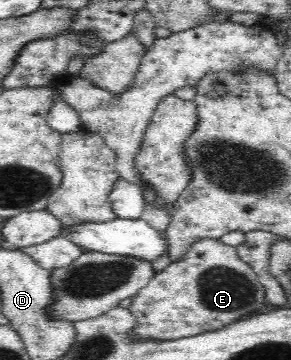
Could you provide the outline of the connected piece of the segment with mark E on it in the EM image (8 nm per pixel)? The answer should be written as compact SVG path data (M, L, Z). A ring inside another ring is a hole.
M207 238L192 243L186 255L180 257L178 260L172 261L166 268L164 268L164 270L155 273L151 278L150 283L145 288L140 289L137 296L133 298L129 310L137 321L136 329L133 331L133 334L135 334L134 337L138 337L138 339L150 339L151 342L152 339L156 341L181 339L206 332L213 332L214 330L221 330L228 327L230 324L240 321L243 317L244 319L247 319L252 313L267 313L269 310L269 304L266 301L266 290L261 284L259 277L253 270L252 266L239 257L235 247L230 246L229 244L224 244L220 239Z

